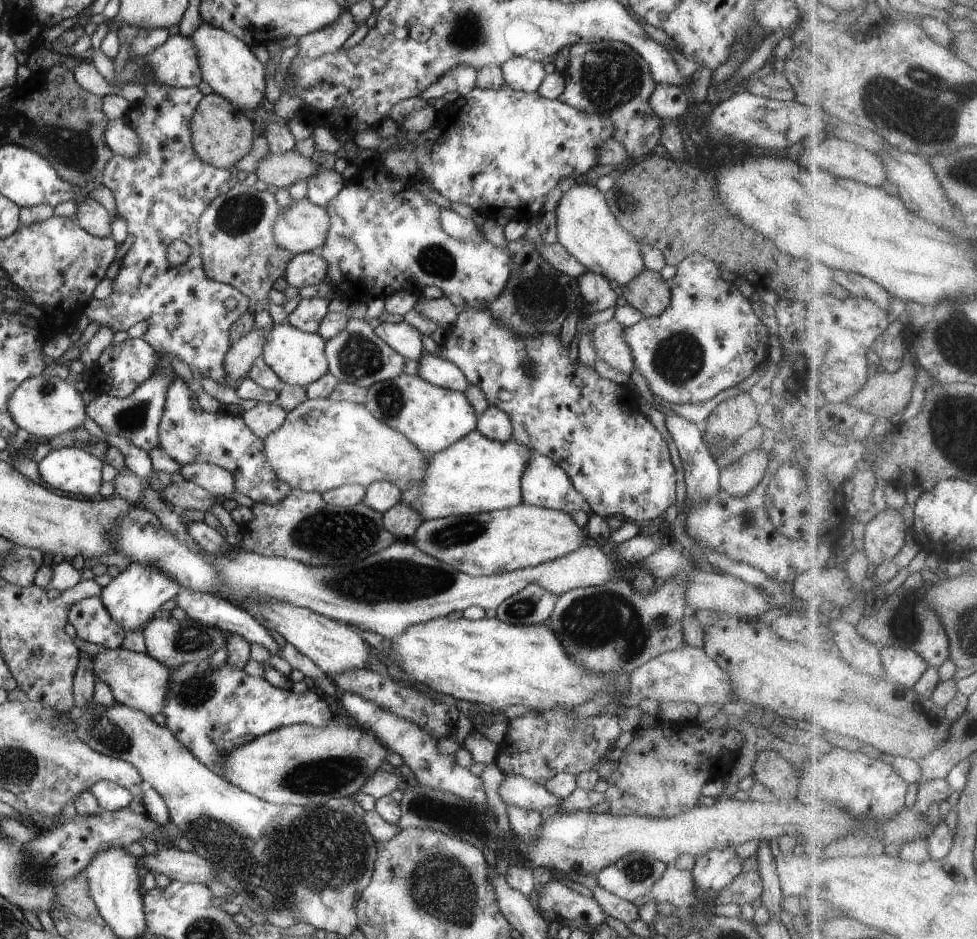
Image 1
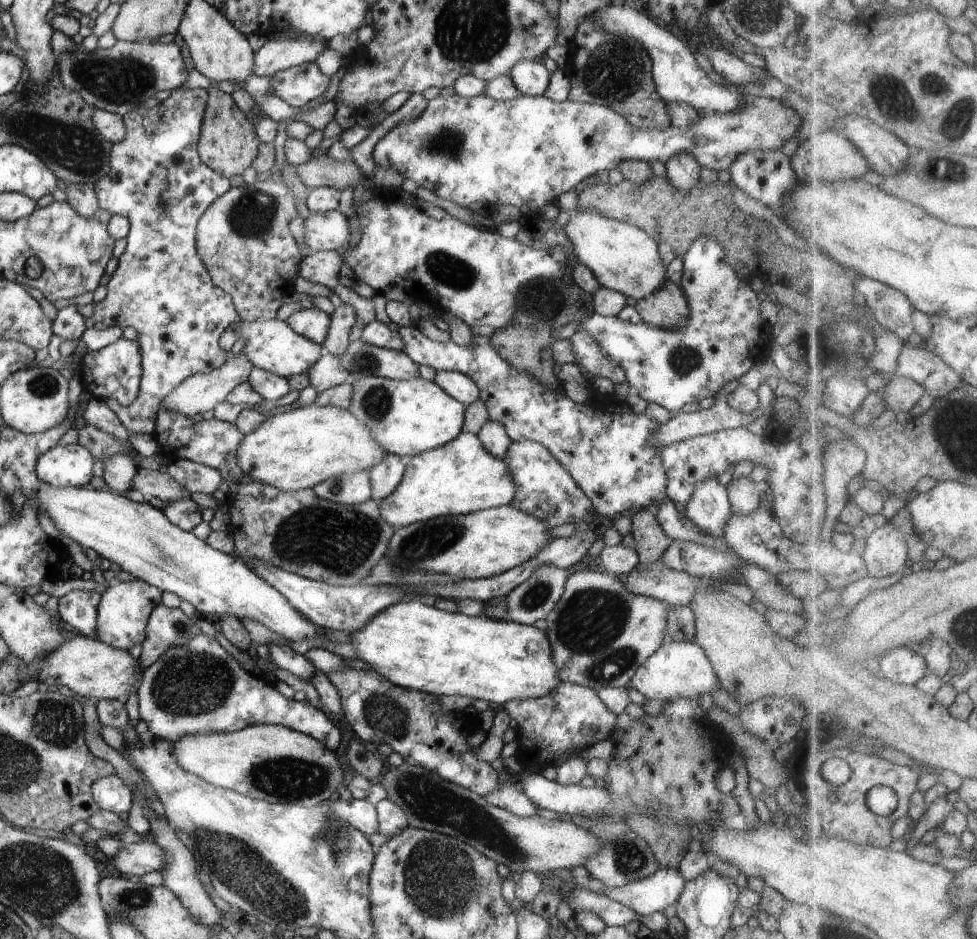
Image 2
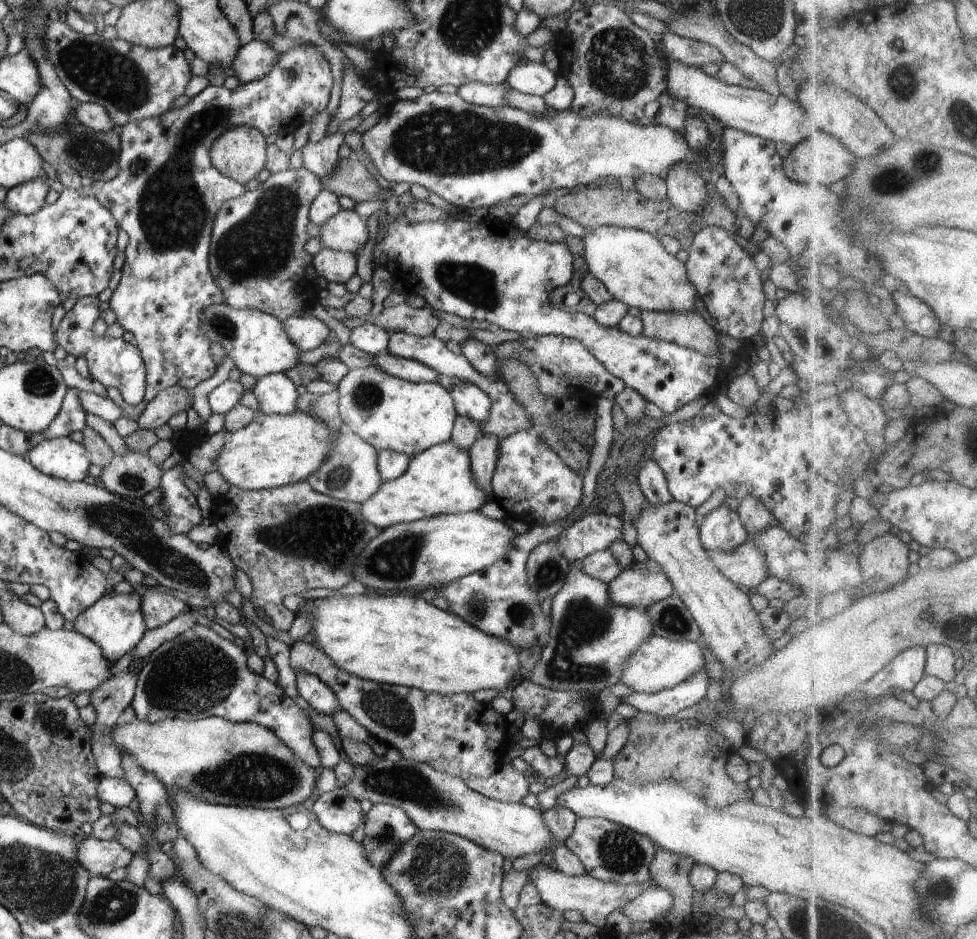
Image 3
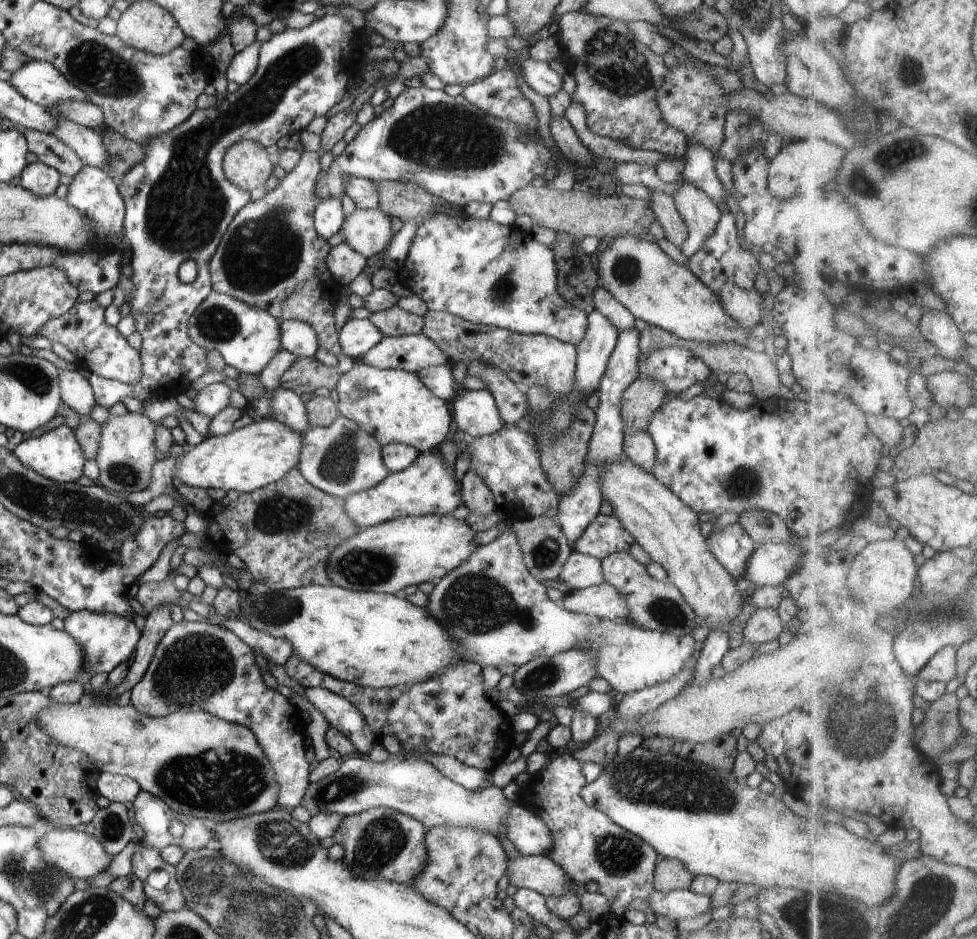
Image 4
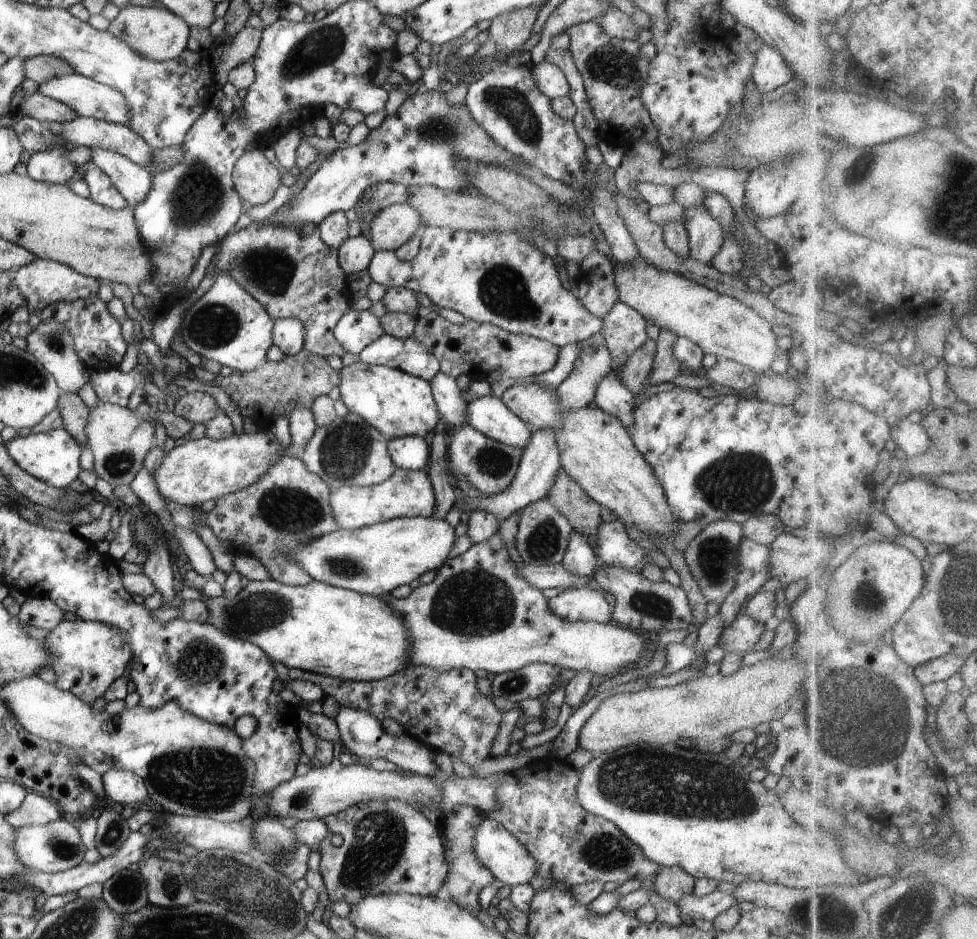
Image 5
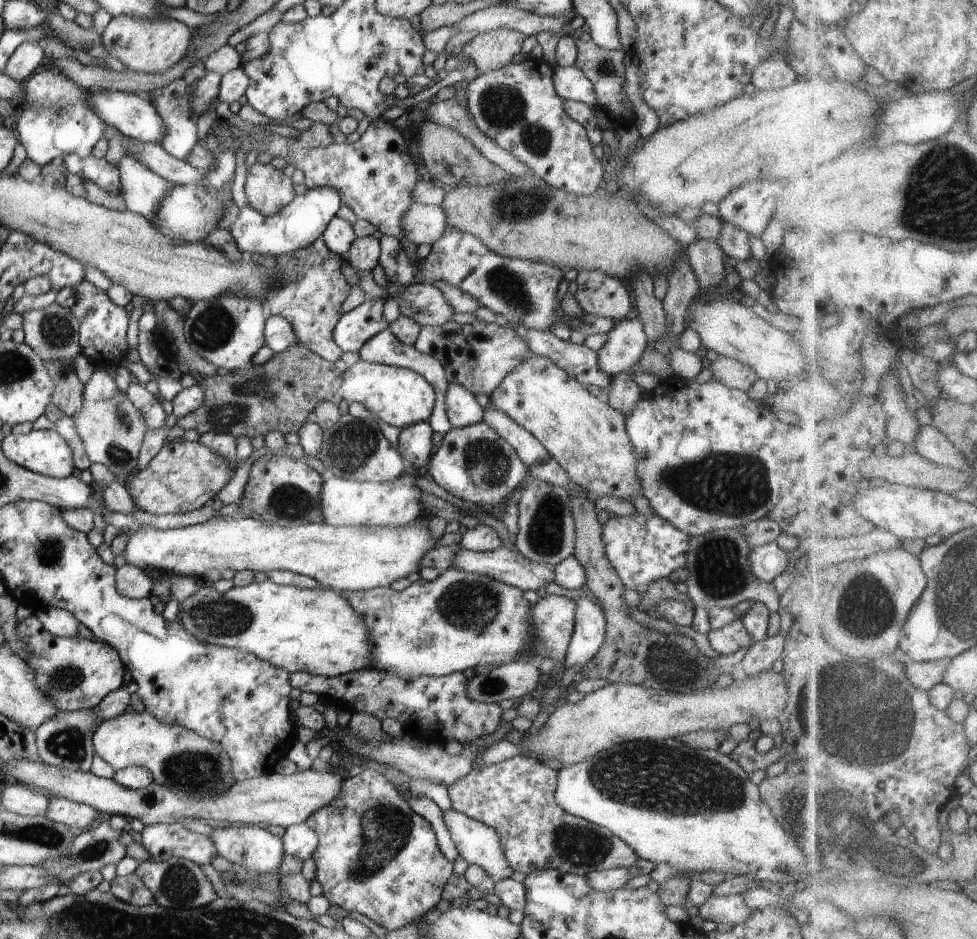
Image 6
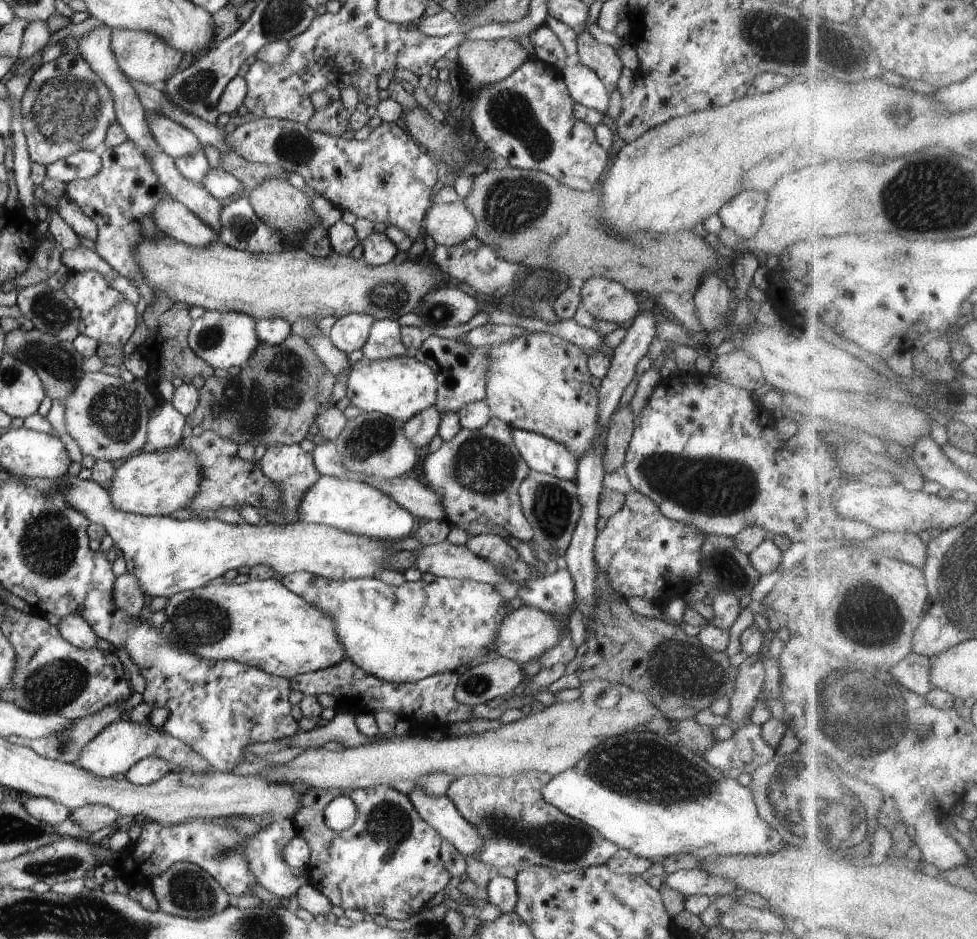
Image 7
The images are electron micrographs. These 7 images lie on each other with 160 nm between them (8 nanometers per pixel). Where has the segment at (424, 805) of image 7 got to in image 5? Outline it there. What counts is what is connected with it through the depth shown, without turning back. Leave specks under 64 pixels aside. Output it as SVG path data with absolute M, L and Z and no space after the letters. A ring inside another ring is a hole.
M486 817L474 830L476 830L474 838L472 838L474 854L476 854L478 862L484 864L484 867L492 872L496 880L511 888L518 886L518 884L529 884L530 880L537 876L534 858L526 852L526 848L502 824Z

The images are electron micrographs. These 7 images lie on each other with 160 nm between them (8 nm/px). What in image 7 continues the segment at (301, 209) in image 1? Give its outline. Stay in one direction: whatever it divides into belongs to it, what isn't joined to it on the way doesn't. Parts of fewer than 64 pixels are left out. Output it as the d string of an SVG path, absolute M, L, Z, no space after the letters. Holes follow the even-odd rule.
M462 201L438 204L428 210L424 228L427 228L427 236L434 240L435 245L450 248L474 237L476 218Z

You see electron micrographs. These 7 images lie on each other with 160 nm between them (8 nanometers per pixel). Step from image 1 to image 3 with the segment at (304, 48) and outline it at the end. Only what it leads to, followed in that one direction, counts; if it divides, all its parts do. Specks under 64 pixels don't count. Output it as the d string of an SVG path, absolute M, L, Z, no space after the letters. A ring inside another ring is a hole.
M254 38L238 49L230 67L236 71L242 83L247 83L266 76L279 56L280 53L270 43Z

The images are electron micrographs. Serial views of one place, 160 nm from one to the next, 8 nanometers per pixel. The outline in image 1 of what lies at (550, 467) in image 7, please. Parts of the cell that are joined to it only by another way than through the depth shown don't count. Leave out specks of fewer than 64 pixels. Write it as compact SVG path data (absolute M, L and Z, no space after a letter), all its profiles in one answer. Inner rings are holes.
M423 355L419 359L418 377L429 384L456 392L464 392L470 382L466 376L448 360L432 355Z

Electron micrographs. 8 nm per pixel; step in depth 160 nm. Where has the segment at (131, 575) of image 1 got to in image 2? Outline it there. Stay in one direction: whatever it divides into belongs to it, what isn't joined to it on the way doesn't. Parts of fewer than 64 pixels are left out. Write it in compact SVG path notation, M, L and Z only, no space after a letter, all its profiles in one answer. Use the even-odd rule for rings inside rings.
M142 579L111 583L97 604L97 639L120 650L140 644L145 639L149 616L161 600L162 591Z

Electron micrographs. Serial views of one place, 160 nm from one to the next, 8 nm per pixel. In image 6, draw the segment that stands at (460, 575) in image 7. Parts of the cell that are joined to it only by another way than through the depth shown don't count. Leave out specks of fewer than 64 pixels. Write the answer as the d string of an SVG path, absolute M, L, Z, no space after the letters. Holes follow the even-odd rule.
M504 545L500 546L498 550L486 553L460 548L454 556L450 568L458 568L458 570L464 570L464 572L468 572L468 574L488 576L494 578L494 580L498 580L498 582L504 582L504 584L508 584L508 586L518 588L524 592L529 590L538 591L540 588L545 588L546 584L554 582L555 576L555 566L531 562L522 556L520 552L509 550Z

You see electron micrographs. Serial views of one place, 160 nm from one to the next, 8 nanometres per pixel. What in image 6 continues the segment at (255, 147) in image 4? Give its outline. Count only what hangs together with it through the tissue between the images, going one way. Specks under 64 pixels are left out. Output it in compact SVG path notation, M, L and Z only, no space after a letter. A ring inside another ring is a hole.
M258 161L252 164L245 187L247 204L264 216L274 216L296 198L291 178L270 163L264 165Z

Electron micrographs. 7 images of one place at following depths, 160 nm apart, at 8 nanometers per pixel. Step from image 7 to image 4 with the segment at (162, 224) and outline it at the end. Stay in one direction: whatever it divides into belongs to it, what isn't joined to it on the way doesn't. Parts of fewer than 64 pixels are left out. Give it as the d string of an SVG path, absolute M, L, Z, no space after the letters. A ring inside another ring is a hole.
M55 108L51 111L55 114L58 126L60 126L52 130L52 136L56 136L58 140L70 146L72 151L78 154L82 164L101 168L106 174L112 172L108 168L108 150L104 148L102 136L97 130L85 128L58 116Z

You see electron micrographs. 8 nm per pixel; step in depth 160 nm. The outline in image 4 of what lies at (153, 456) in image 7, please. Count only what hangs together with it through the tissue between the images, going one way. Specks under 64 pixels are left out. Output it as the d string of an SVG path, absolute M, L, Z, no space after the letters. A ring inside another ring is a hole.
M264 418L252 422L250 426L244 426L239 430L227 433L226 435L212 435L204 438L200 444L192 446L191 450L181 454L176 458L178 472L177 478L181 484L188 487L202 488L208 490L222 489L226 492L236 491L242 494L249 494L258 488L264 488L272 482L282 480L292 468L298 466L300 461L300 452L302 451L303 434L288 428L286 424L276 421L275 419Z

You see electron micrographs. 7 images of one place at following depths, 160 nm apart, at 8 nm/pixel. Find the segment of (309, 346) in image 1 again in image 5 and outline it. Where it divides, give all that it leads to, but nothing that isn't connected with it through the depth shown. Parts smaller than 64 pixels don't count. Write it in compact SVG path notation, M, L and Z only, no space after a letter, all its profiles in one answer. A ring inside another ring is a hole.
M220 272L212 288L189 308L180 328L182 342L202 357L203 361L214 360L239 372L250 372L266 359L272 342L272 319L262 304L242 288L230 274Z

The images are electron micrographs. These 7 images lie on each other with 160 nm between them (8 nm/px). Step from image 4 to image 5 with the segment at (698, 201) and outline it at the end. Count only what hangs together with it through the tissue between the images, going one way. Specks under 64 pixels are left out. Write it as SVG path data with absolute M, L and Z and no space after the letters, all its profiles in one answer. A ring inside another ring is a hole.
M703 205L698 206L698 208L687 208L685 210L684 224L688 233L689 256L700 262L709 264L709 260L717 254L722 246L725 230L719 224L719 221L707 212L707 209Z

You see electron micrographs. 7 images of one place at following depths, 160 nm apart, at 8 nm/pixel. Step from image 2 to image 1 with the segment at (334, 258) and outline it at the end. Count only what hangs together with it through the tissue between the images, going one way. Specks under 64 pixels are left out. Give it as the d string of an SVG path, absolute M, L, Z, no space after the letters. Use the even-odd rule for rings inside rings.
M318 252L294 255L288 262L284 280L298 289L328 281L328 264Z

